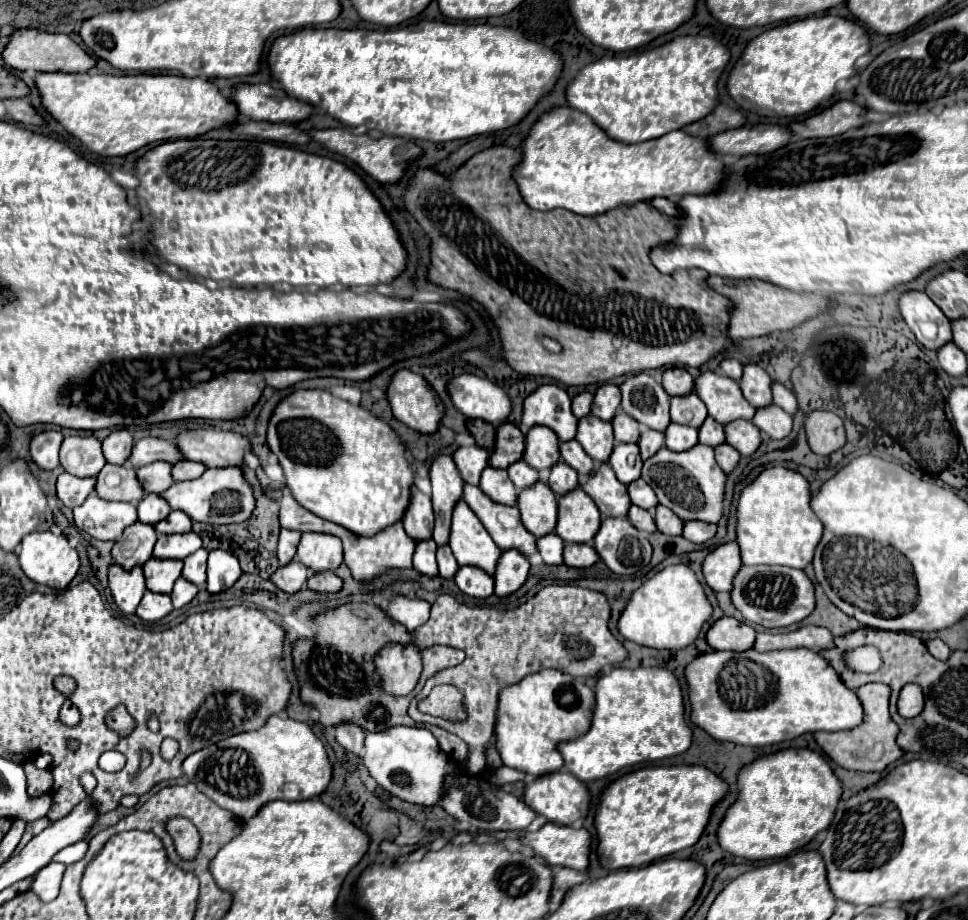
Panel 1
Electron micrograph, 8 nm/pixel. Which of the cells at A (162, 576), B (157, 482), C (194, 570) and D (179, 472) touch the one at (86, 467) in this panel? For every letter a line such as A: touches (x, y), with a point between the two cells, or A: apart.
A: apart
B: apart
C: apart
D: apart

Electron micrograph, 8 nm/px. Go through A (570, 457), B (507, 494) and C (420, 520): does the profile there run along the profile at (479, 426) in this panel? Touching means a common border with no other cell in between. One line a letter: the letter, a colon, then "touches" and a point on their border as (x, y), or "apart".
A: apart
B: apart
C: apart

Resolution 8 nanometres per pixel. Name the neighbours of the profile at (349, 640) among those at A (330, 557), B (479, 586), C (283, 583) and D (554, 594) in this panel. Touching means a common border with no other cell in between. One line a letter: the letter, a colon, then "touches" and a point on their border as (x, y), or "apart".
A: apart
B: apart
C: apart
D: touches (422, 665)

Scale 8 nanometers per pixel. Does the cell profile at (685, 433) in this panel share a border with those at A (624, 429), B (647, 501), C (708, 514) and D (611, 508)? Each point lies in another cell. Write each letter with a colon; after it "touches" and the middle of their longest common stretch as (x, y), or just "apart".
A: apart
B: apart
C: touches (679, 451)
D: apart

